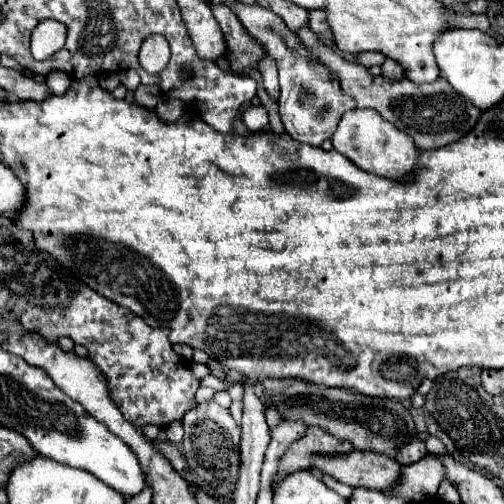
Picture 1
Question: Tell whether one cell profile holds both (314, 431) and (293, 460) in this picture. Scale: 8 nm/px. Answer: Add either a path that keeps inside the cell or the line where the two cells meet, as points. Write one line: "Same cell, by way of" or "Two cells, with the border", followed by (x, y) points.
Same cell, by way of (308, 448)

